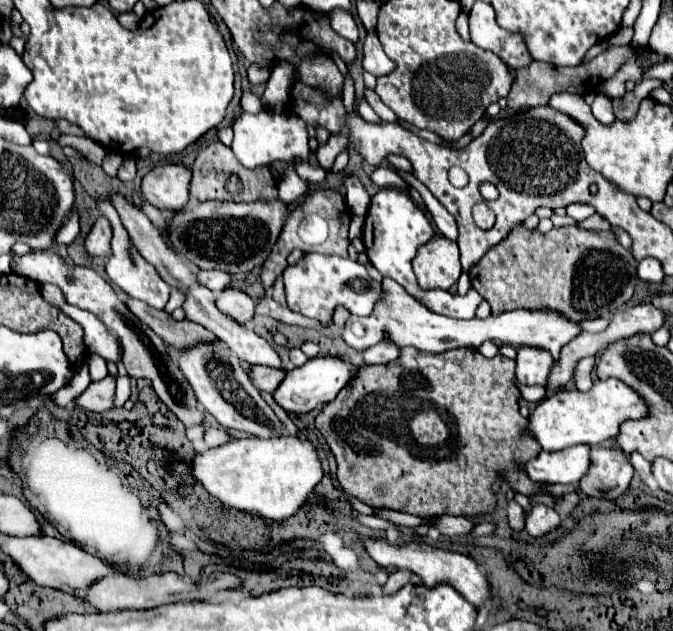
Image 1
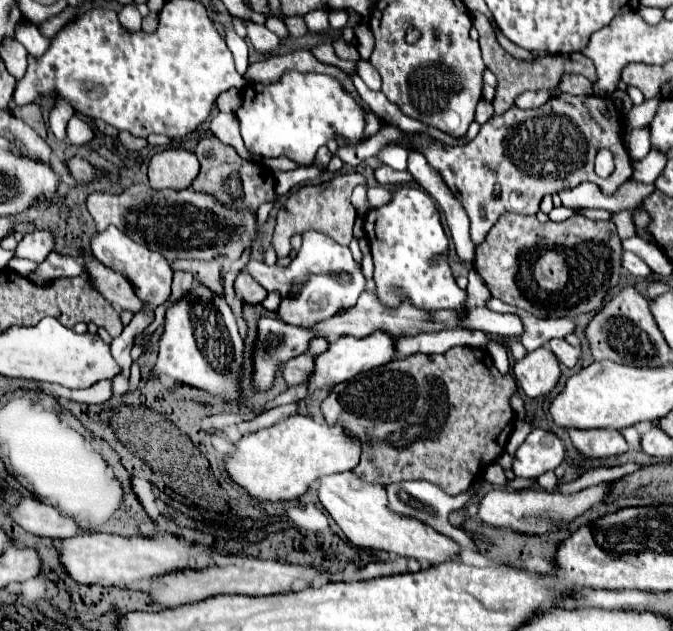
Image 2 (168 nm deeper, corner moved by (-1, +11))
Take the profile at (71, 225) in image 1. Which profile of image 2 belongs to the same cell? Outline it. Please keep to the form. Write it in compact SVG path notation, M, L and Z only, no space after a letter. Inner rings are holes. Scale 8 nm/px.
M51 230L27 232L15 248L15 258L29 258L35 262L43 262L47 254L53 250L53 246L55 246L55 236Z

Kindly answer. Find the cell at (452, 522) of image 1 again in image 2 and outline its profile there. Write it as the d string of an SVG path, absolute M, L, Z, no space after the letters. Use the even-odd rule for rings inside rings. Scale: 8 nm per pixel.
M607 484L591 486L591 488L585 488L585 490L571 494L571 496L565 496L559 492L549 494L543 490L535 490L535 488L521 490L521 492L499 488L499 490L491 490L483 496L479 510L477 510L477 516L481 522L491 524L491 526L513 528L523 534L543 534L543 532L547 532L549 520L573 520L575 516L583 514L585 510L595 506L599 500L603 500L605 494L607 494Z

